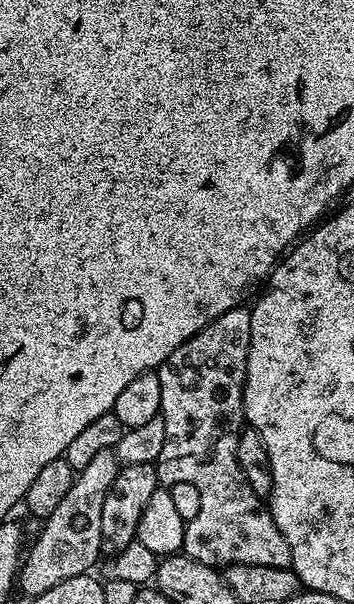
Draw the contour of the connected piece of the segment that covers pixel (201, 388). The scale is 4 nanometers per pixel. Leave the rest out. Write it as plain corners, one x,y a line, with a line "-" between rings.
240,305
221,313
205,329
201,329
189,341
182,343
160,367
157,374
161,381
160,416
165,421
165,446
161,457
155,460
155,471
160,484
170,489
175,483
189,481
197,485
201,493
201,510
197,517
186,520
183,529
182,554
193,561
204,563
216,569
226,569
233,565
269,565
270,567
290,567
291,550
289,541
277,529
270,506
253,493
241,465
237,465
235,450
239,433
245,426
243,414
243,382
247,376
247,350
251,340
251,313

